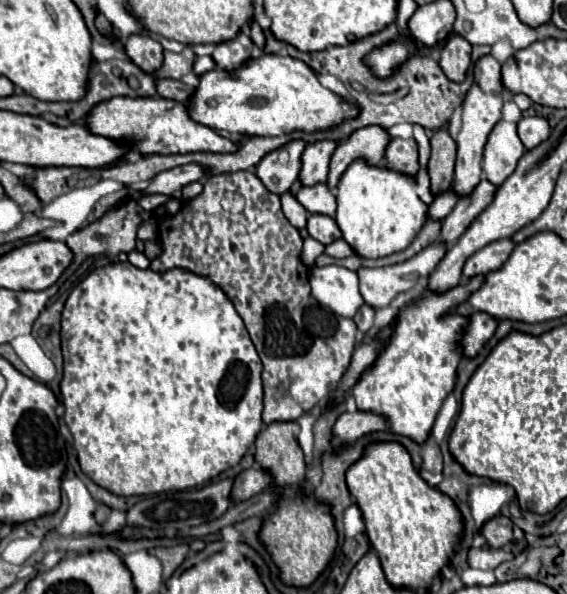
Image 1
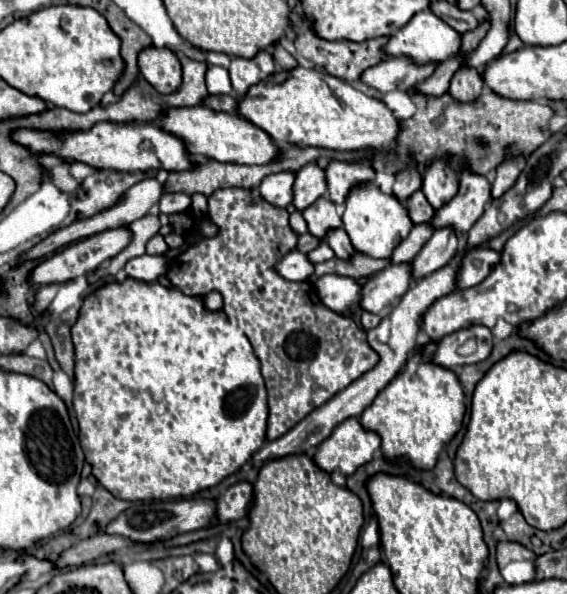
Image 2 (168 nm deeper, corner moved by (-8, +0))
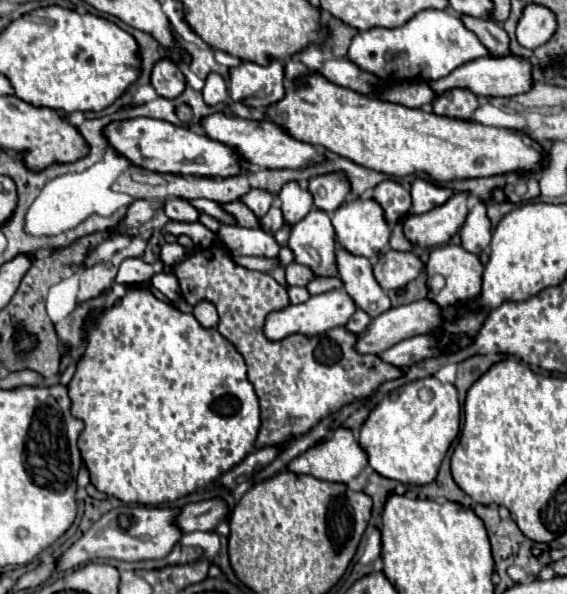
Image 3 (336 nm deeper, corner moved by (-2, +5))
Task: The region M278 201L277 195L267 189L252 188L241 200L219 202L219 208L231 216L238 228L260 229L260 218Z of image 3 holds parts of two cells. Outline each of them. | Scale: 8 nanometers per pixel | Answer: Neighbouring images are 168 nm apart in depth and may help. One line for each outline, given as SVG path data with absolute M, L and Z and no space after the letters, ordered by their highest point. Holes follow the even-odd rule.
M252 188L242 200L259 218L262 218L270 210L271 205L278 201L278 198L275 193L267 189Z
M242 199L232 202L219 202L219 208L222 208L227 216L231 216L233 223L236 224L238 228L261 228L260 218Z

